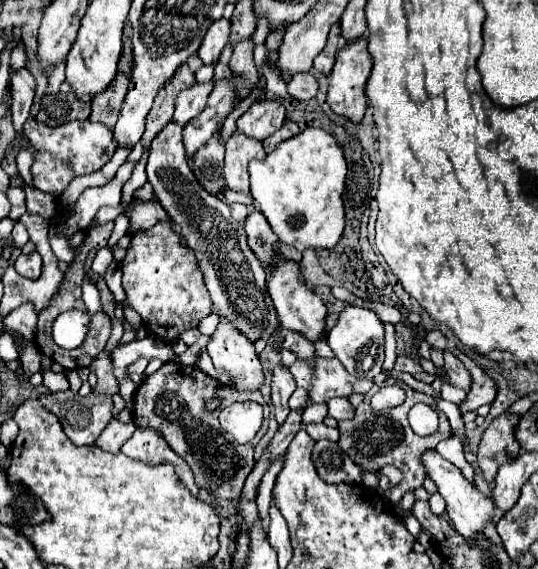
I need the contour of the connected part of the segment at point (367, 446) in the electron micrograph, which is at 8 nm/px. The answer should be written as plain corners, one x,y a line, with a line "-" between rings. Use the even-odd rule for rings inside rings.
395,381
395,385
403,387
405,393
407,393
407,399
403,401
403,405
399,405
395,409
387,409
387,411
373,411
371,405
369,405
369,399
371,399
373,393
367,393
363,403
355,411
355,417
351,421
339,421
339,427
337,427
339,433
341,433
337,443
339,443
341,449
349,449
349,457
351,457
351,461
355,465
359,465
361,469
367,469
371,473
379,473
385,465
395,465
395,467
399,467
403,471
403,481
395,487
388,488
383,494
383,498
390,503
399,502
407,491
415,491
415,489
423,485
423,479
427,477
427,471
423,467
421,455
425,451
429,451
429,449
435,449
439,441
451,437
449,421
443,415
443,411
439,411
439,407
437,407
433,397
429,397
425,393
419,393
419,391
413,391
411,387
407,387
401,381
-
415,403
427,403
439,415
439,429
433,435
429,435
429,437
419,437
409,427
407,413
409,413
409,409

